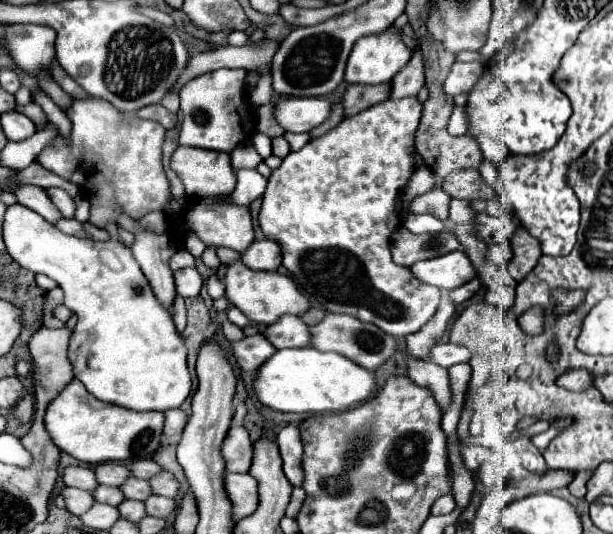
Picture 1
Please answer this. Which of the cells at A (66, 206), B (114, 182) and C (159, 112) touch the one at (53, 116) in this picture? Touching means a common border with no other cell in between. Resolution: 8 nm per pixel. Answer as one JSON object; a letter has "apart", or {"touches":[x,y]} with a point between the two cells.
{"A":"apart","B":{"touches":[70,128]},"C":"apart"}

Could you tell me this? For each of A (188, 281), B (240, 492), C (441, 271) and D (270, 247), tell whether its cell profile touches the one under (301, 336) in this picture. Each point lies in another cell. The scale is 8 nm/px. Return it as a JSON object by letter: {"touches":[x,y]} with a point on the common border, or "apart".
{"A":"apart","B":"apart","C":"apart","D":"apart"}

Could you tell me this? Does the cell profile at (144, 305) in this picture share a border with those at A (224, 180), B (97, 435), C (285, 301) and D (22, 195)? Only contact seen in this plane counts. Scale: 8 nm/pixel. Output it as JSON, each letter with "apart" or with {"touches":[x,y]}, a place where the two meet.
{"A":"apart","B":{"touches":[111,402]},"C":"apart","D":{"touches":[35,212]}}

